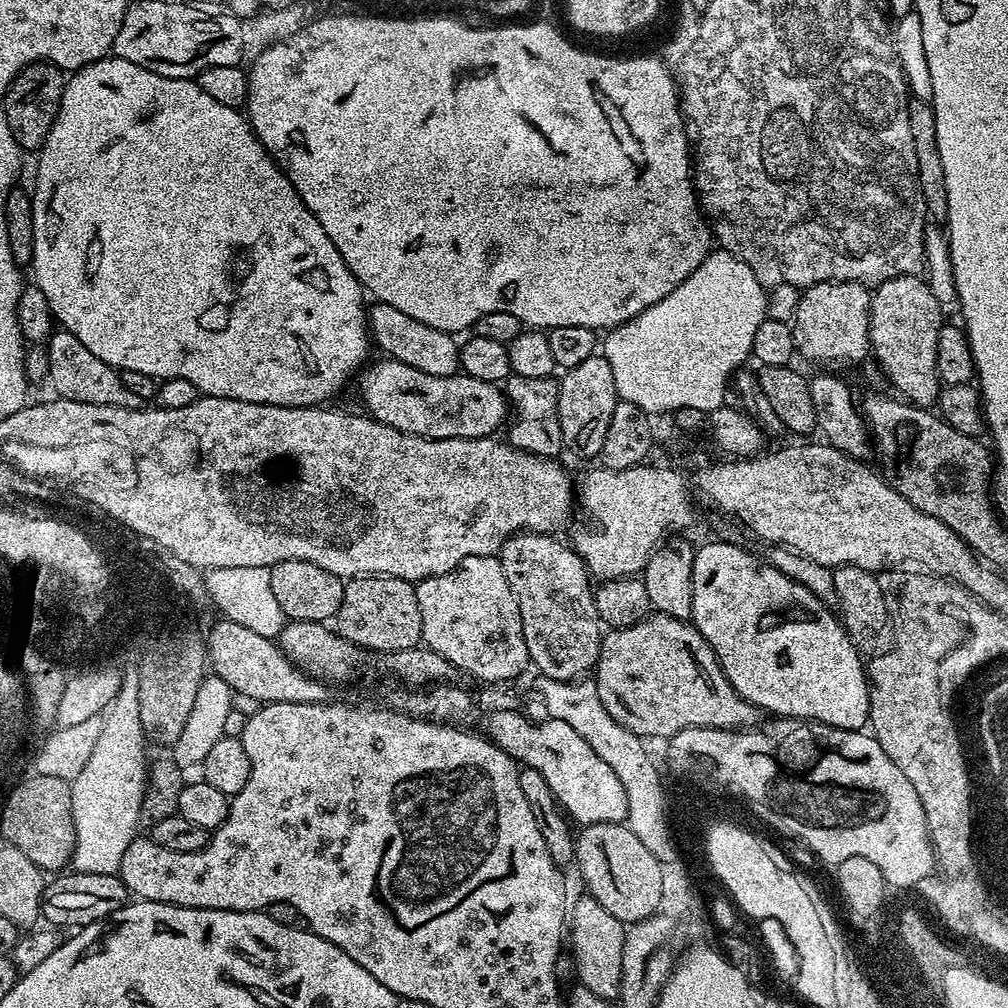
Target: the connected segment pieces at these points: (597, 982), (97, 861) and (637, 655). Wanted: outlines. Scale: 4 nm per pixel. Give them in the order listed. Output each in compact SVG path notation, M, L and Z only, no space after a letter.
M589 894L582 895L580 901L570 908L570 944L572 940L572 960L576 963L579 987L598 994L598 998L616 1000L622 982L622 942L626 924L614 918L605 907Z
M121 683L120 693L112 699L106 717L103 719L101 733L98 734L93 754L87 759L82 772L70 781L76 835L71 867L75 871L86 874L117 875L119 873L122 854L126 854L126 846L130 846L130 842L137 839L136 828L138 829L140 824L140 807L144 790L148 787L150 768L147 763L144 765L144 744L146 745L146 737L138 714L138 690L135 683Z
M661 612L647 615L636 625L611 629L603 637L602 655L594 667L594 681L598 697L610 717L641 738L667 738L690 728L750 730L757 727L762 718L761 709L742 699L734 690L716 652L702 638L695 625Z

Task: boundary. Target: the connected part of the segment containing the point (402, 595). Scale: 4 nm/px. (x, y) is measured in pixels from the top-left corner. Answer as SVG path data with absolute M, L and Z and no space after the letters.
M393 576L351 577L344 586L342 606L336 611L334 628L357 648L367 648L372 654L417 647L424 635L416 584Z

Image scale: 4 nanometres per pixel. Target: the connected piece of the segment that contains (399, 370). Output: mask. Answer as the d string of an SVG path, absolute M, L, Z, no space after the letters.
M380 358L380 361L369 363L359 373L360 396L364 399L367 415L382 422L386 426L394 426L394 430L402 430L411 436L421 436L431 440L446 438L462 438L463 440L482 440L505 427L510 416L510 405L505 389L498 384L482 382L482 378L470 378L463 374L439 376L438 374L422 374L422 370L414 370L414 366L406 366L391 358Z

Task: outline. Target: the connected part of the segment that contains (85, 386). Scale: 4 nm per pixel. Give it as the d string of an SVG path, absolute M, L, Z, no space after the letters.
M63 330L53 331L46 341L48 348L48 380L57 397L74 402L90 402L94 406L118 406L138 408L142 401L123 382L121 373L112 368L102 358L94 358L74 334Z

